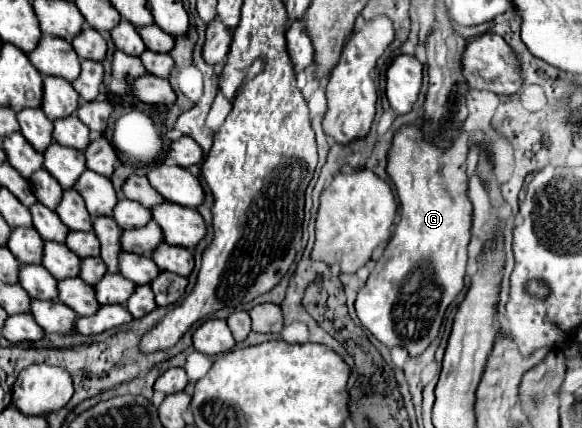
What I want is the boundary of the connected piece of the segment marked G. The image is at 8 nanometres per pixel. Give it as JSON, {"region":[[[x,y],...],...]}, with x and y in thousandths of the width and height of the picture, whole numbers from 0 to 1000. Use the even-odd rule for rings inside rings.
{"region":[[[723,280],[679,304],[675,341],[665,364],[665,407],[682,439],[689,472],[689,519],[658,584],[648,621],[634,640],[627,673],[617,682],[610,724],[620,757],[662,808],[699,813],[703,832],[720,832],[747,794],[765,720],[782,701],[799,664],[802,570],[809,556],[813,481],[802,458],[802,313],[792,304],[778,318],[771,355],[751,355],[744,336],[723,336]]]}

